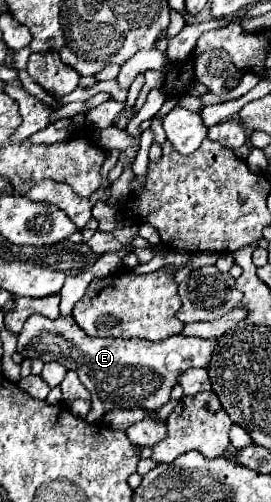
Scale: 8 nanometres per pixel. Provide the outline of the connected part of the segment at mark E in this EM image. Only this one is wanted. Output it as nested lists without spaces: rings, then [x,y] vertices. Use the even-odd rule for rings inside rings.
[[[35,314],[33,318],[27,318],[27,322],[23,324],[23,330],[19,332],[19,344],[17,344],[17,350],[23,358],[31,358],[31,360],[39,358],[43,362],[59,362],[67,370],[77,372],[83,386],[91,392],[91,412],[85,418],[89,422],[101,420],[105,412],[115,410],[115,408],[127,408],[127,410],[143,408],[147,412],[153,412],[153,410],[165,406],[169,402],[171,388],[175,386],[179,374],[189,368],[205,368],[211,360],[213,348],[215,348],[215,340],[183,338],[181,334],[159,340],[159,342],[151,342],[151,340],[143,340],[143,338],[125,340],[125,338],[111,338],[111,336],[109,338],[91,338],[77,326],[73,316],[59,316],[57,320],[49,320],[39,314]]]

